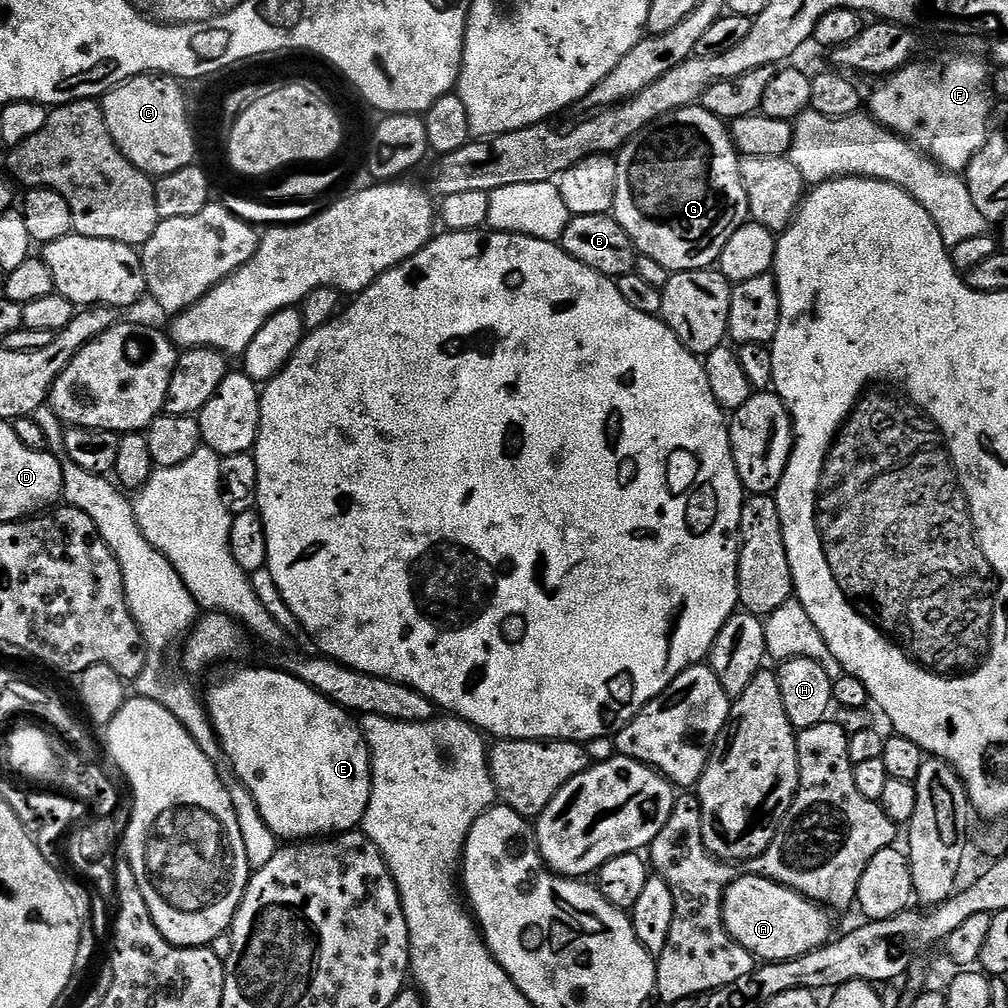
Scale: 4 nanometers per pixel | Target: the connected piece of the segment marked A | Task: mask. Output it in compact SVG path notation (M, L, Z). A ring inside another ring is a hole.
M740 874L724 889L725 930L760 962L798 958L833 939L829 909L765 876Z

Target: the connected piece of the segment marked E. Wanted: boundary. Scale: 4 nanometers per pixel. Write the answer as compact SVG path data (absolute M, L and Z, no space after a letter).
M240 668L237 672L229 674L225 680L220 680L206 694L206 707L208 718L211 720L216 736L224 751L223 759L232 763L236 771L235 779L250 790L254 802L258 802L258 810L270 826L274 835L284 842L304 842L309 838L328 838L333 834L343 834L359 829L364 822L366 806L370 802L370 790L372 789L372 757L368 754L368 744L364 741L364 734L360 731L360 725L345 708L340 708L334 702L330 702L322 694L318 694L306 682L302 682L297 676L276 668Z

